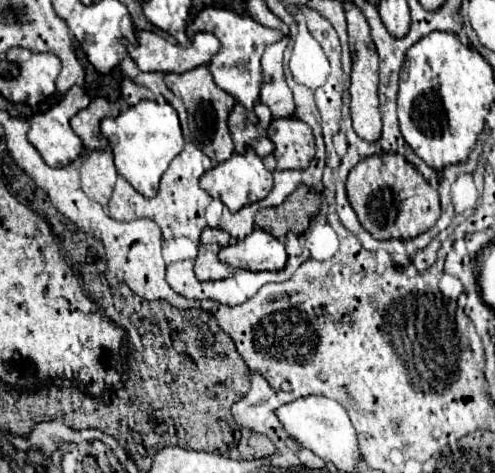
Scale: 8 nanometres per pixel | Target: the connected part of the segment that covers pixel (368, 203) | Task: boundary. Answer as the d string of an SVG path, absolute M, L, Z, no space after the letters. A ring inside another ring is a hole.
M398 153L372 155L360 161L346 179L346 193L360 223L378 239L408 239L428 231L440 217L440 195Z

